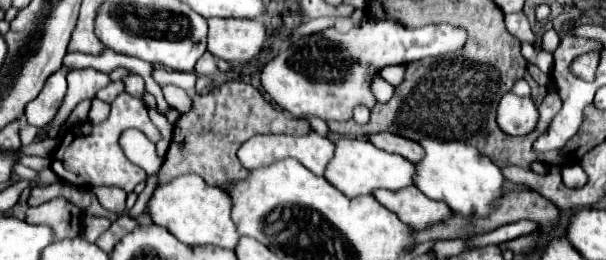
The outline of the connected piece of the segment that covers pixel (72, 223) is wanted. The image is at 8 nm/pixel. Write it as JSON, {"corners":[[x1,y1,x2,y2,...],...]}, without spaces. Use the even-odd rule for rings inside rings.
{"corners":[[54,198,42,206,28,208,26,222,52,226,56,240,74,238,82,230,82,210,64,198]]}

